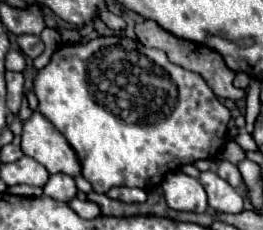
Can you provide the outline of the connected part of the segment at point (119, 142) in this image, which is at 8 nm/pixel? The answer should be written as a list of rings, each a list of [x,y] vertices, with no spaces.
[[[99,36],[85,44],[63,44],[53,52],[49,64],[37,70],[33,90],[39,100],[37,110],[69,140],[83,164],[83,176],[101,194],[113,186],[159,186],[165,174],[179,170],[179,166],[199,158],[215,158],[227,142],[231,112],[217,100],[203,76],[175,66],[163,50],[147,48],[125,36]]]

